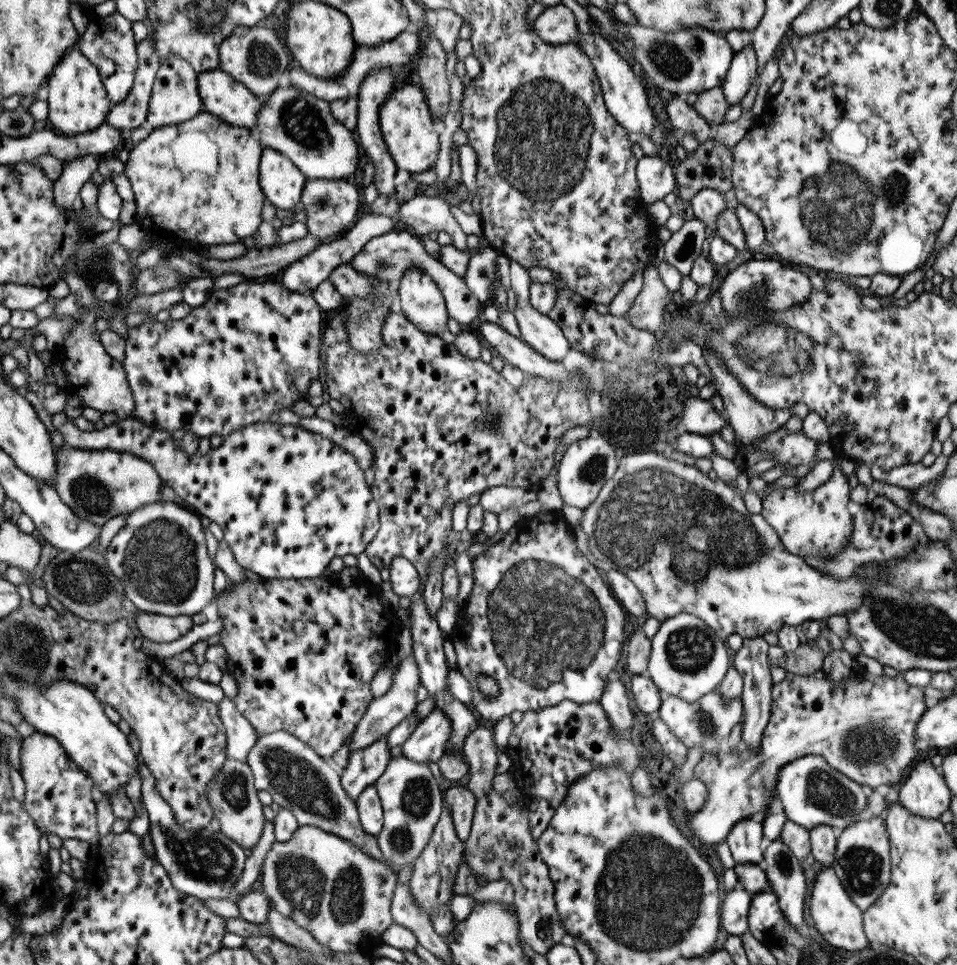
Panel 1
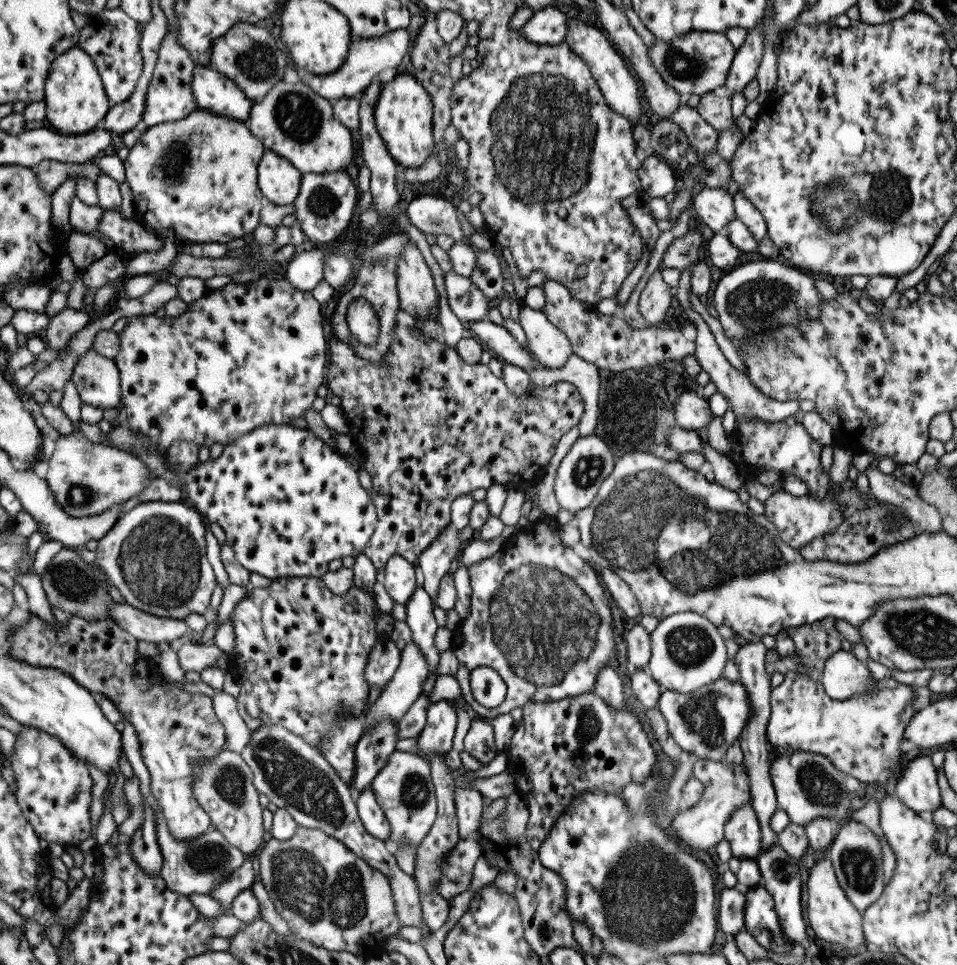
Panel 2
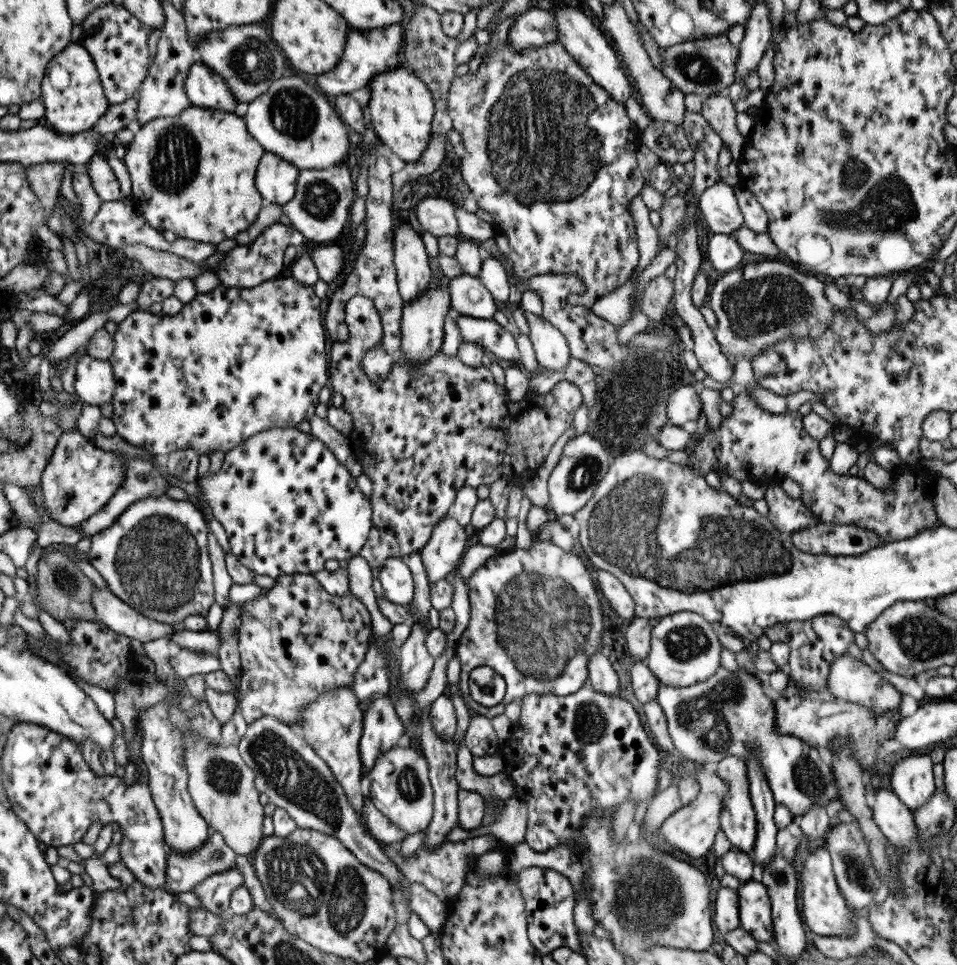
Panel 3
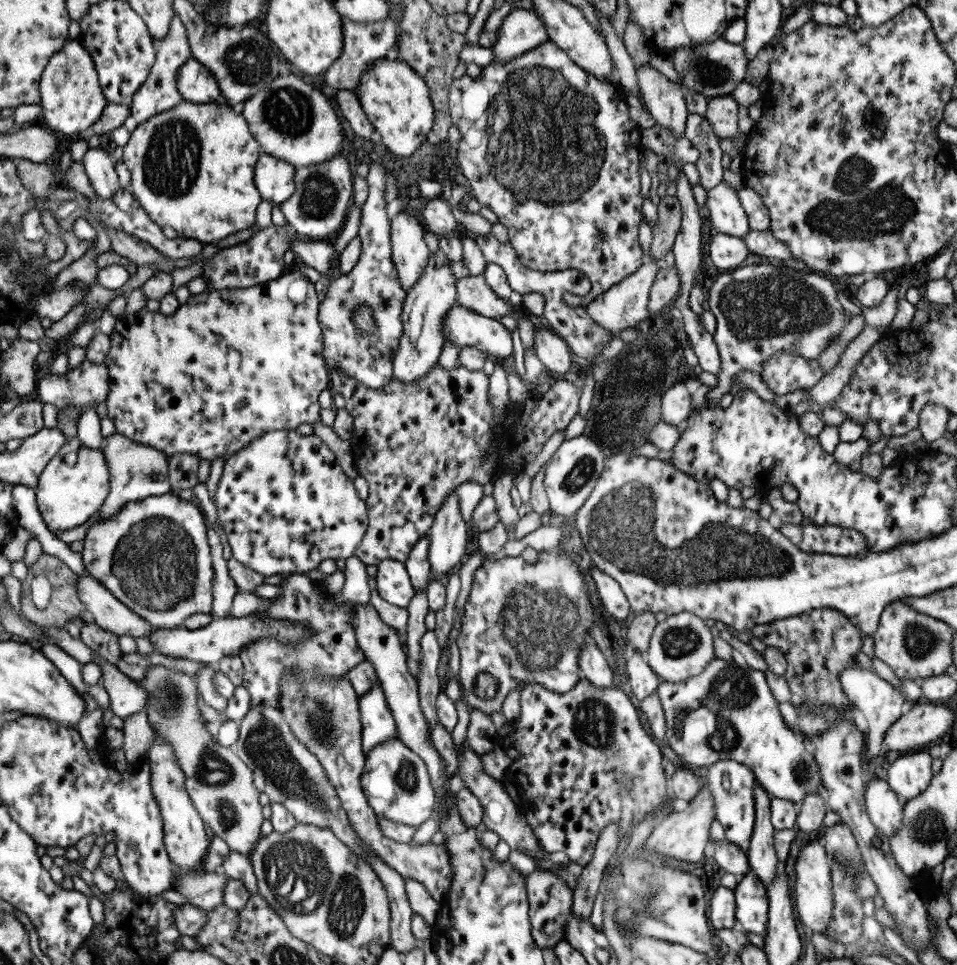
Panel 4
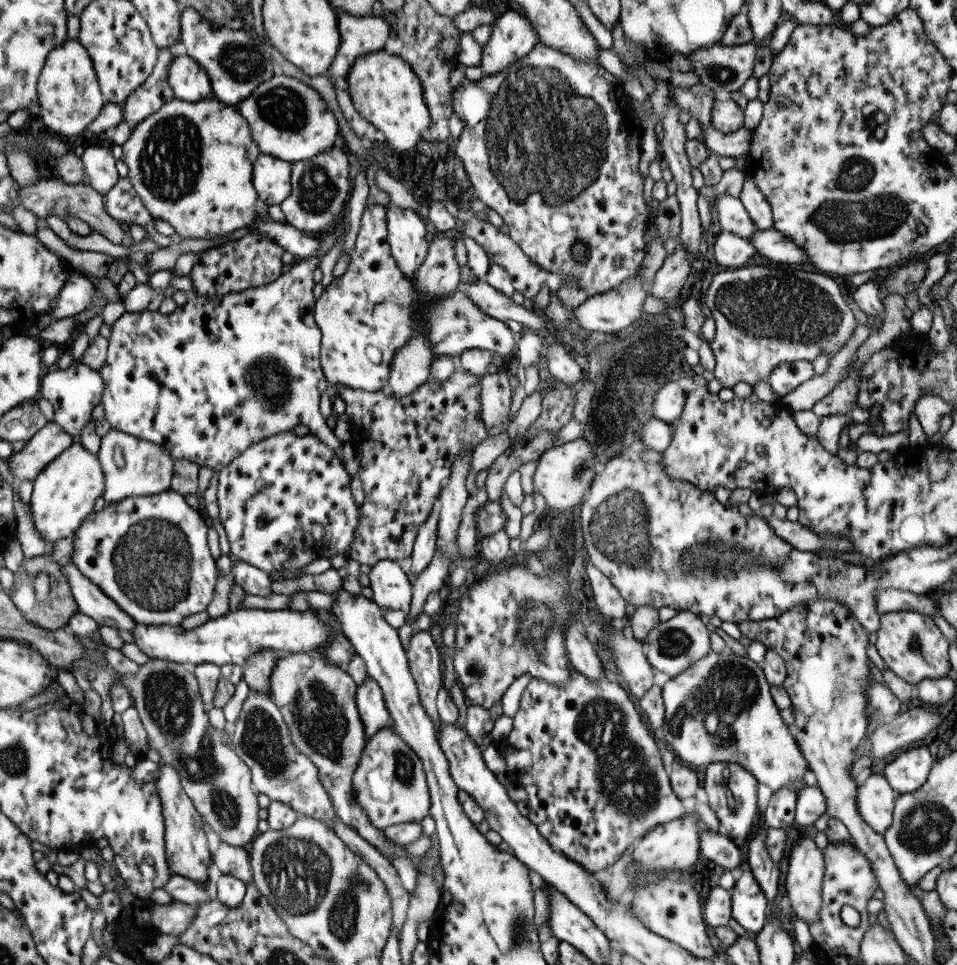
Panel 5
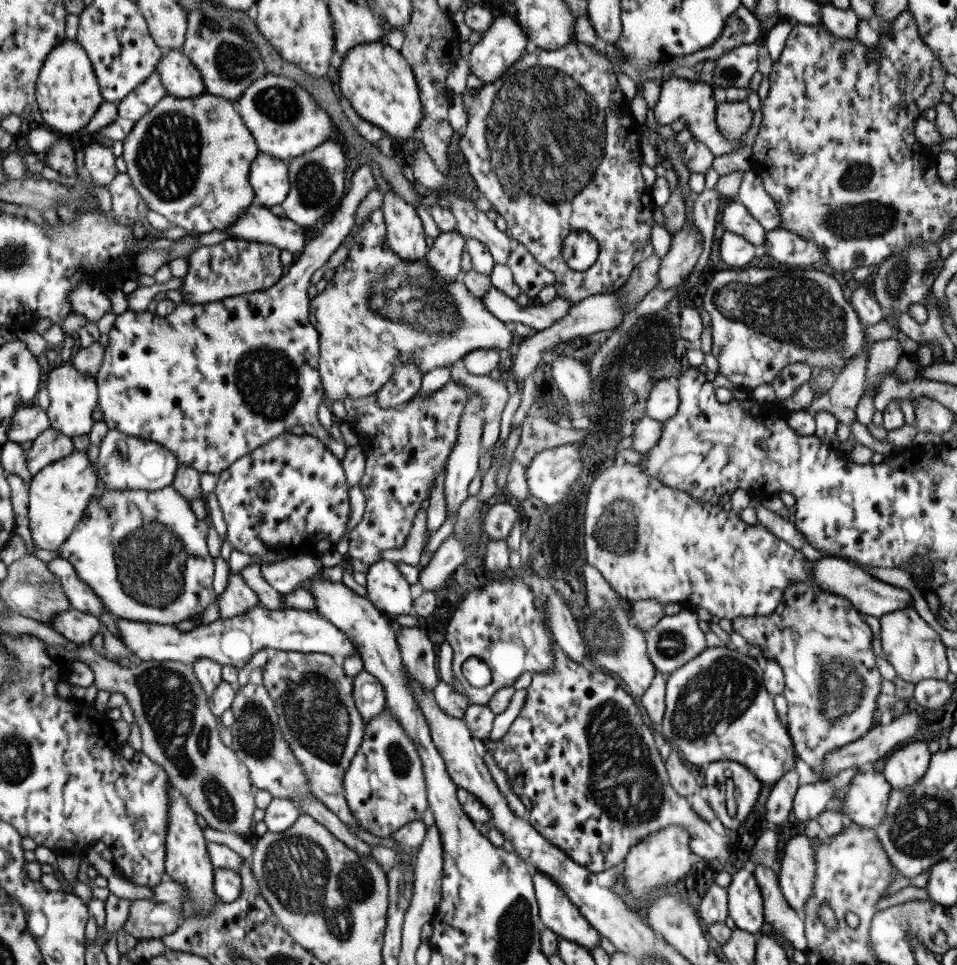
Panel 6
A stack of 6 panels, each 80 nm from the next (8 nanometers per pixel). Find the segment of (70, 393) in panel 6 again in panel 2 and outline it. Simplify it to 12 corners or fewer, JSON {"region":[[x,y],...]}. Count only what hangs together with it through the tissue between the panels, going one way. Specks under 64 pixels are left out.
{"region":[[88,348],[69,379],[83,403],[120,407],[113,359]]}

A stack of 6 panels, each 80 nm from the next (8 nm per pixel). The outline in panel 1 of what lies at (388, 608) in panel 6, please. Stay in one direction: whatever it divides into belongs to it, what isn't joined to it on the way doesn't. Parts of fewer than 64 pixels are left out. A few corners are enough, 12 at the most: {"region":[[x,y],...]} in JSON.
{"region":[[397,556],[388,567],[393,594],[412,598],[421,591],[417,569]]}

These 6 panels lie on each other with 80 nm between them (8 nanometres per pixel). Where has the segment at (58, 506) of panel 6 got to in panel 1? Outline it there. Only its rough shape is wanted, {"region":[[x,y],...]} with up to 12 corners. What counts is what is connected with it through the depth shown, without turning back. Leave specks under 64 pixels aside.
{"region":[[55,449],[53,489],[99,526],[161,501],[132,453]]}

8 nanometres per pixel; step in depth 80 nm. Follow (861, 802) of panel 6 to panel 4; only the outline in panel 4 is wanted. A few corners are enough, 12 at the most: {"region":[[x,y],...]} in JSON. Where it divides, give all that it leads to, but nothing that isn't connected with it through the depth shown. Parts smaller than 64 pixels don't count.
{"region":[[883,779],[864,784],[864,807],[887,838],[903,822],[902,803]]}

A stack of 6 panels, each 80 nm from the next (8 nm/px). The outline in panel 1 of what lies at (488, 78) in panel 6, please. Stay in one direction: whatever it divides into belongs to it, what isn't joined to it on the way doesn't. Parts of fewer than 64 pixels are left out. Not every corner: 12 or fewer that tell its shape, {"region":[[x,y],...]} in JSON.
{"region":[[561,4],[543,10],[532,29],[550,45],[574,42],[573,14]]}

